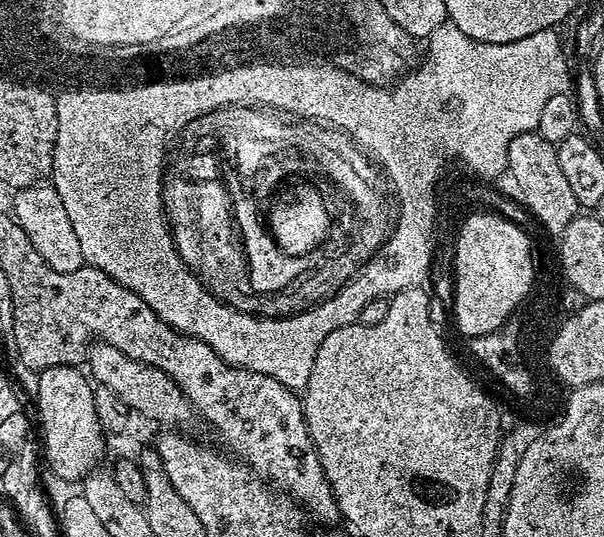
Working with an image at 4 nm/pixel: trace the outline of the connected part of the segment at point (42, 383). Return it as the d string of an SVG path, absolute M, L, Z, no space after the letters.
M76 366L52 367L40 372L35 394L41 435L45 438L45 455L53 462L54 473L61 479L81 481L102 466L107 436L95 415L94 384L84 370L77 370L81 369Z

